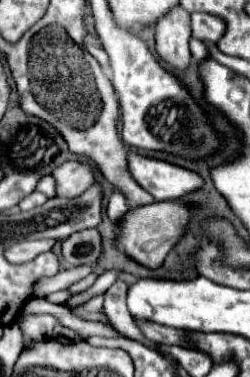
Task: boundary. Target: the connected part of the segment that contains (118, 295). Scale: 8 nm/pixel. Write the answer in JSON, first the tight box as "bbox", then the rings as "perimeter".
{"bbox":[105,280,153,348],"perimeter":[[[117,280],[107,292],[105,292],[105,314],[109,318],[109,322],[119,330],[123,332],[123,336],[127,338],[133,338],[141,344],[149,344],[153,348],[153,342],[149,342],[141,330],[135,326],[129,310],[127,310],[127,284]]]}

